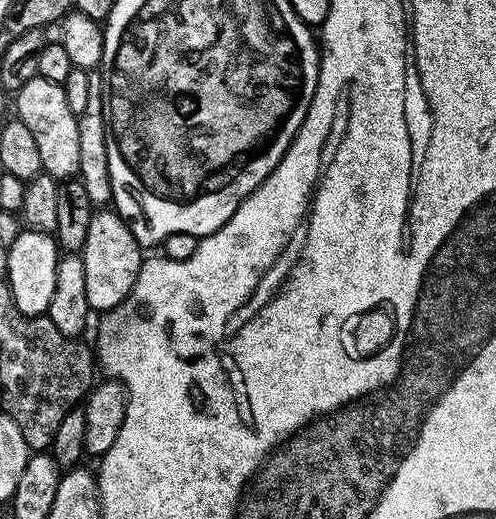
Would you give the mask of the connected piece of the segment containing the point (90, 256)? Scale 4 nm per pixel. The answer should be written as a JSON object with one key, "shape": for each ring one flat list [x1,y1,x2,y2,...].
{"shape":[[99,209,94,212,81,254,85,265,85,297,89,297,92,312,114,311,131,296,145,258,141,245,118,211]]}

